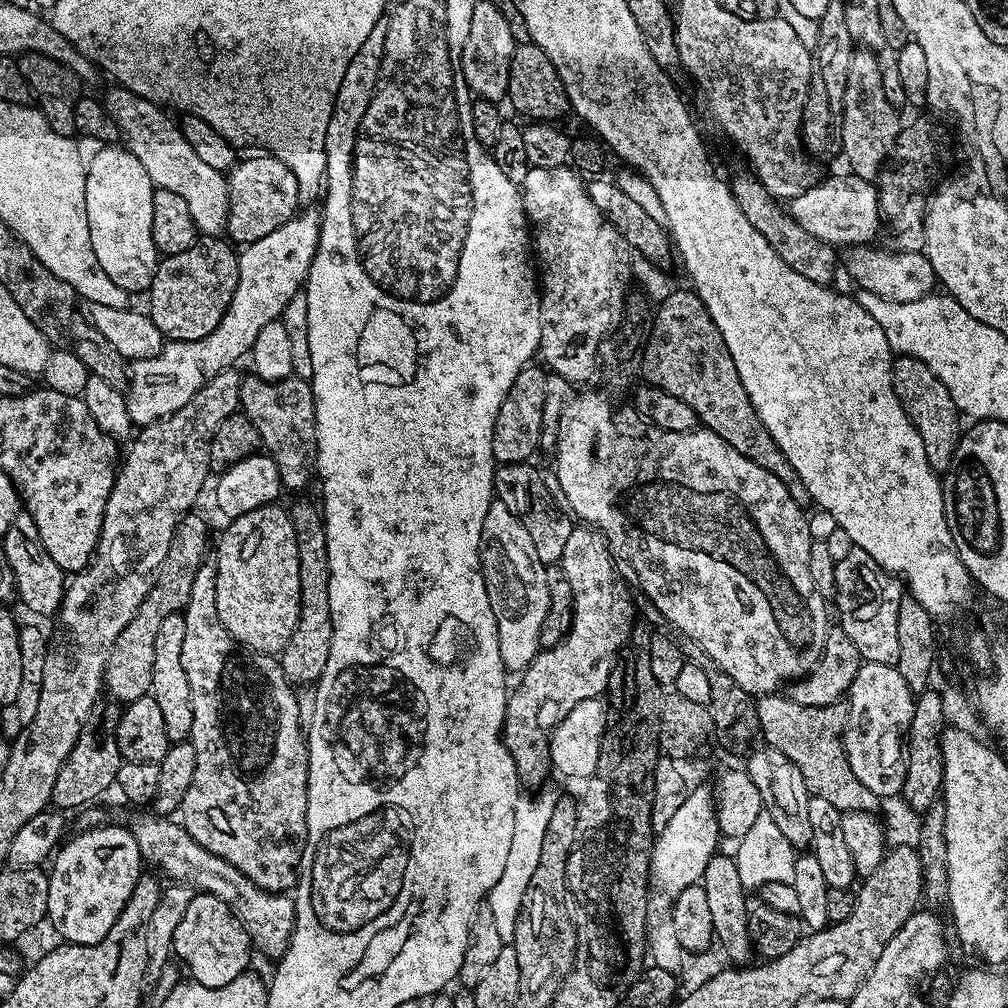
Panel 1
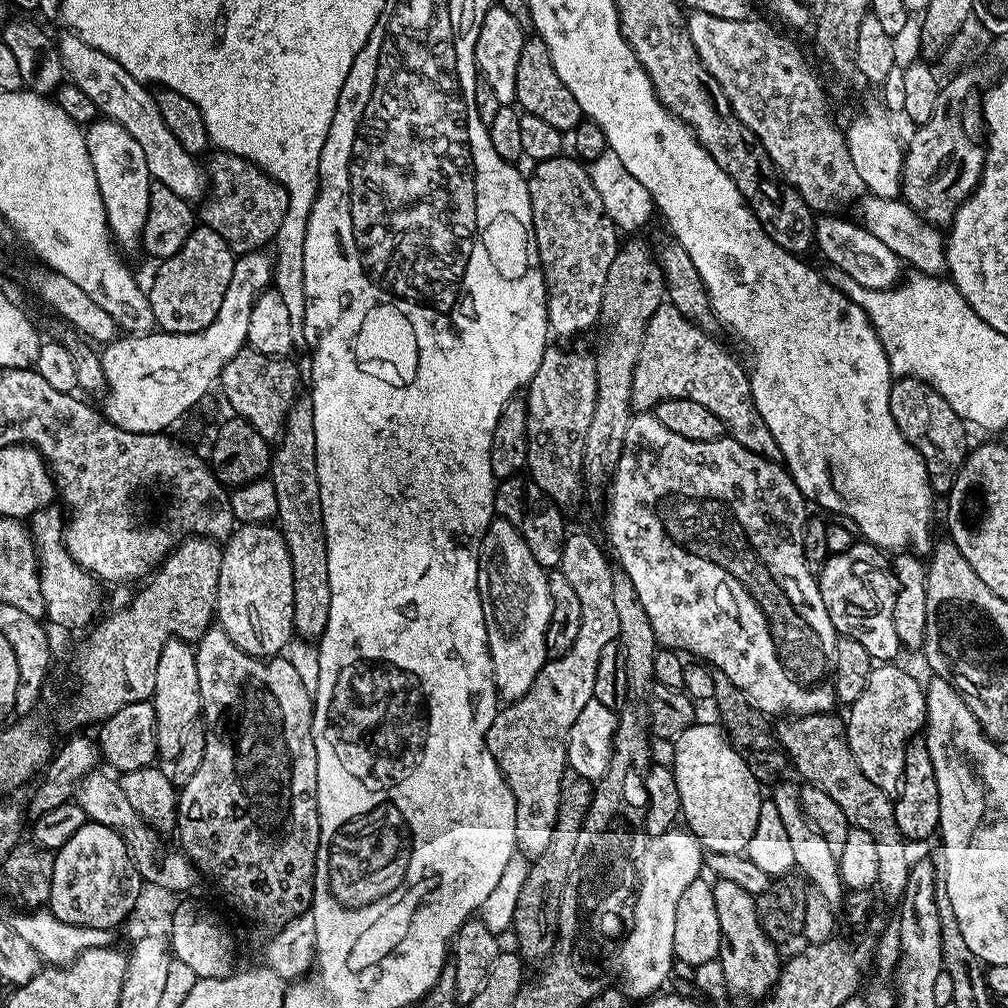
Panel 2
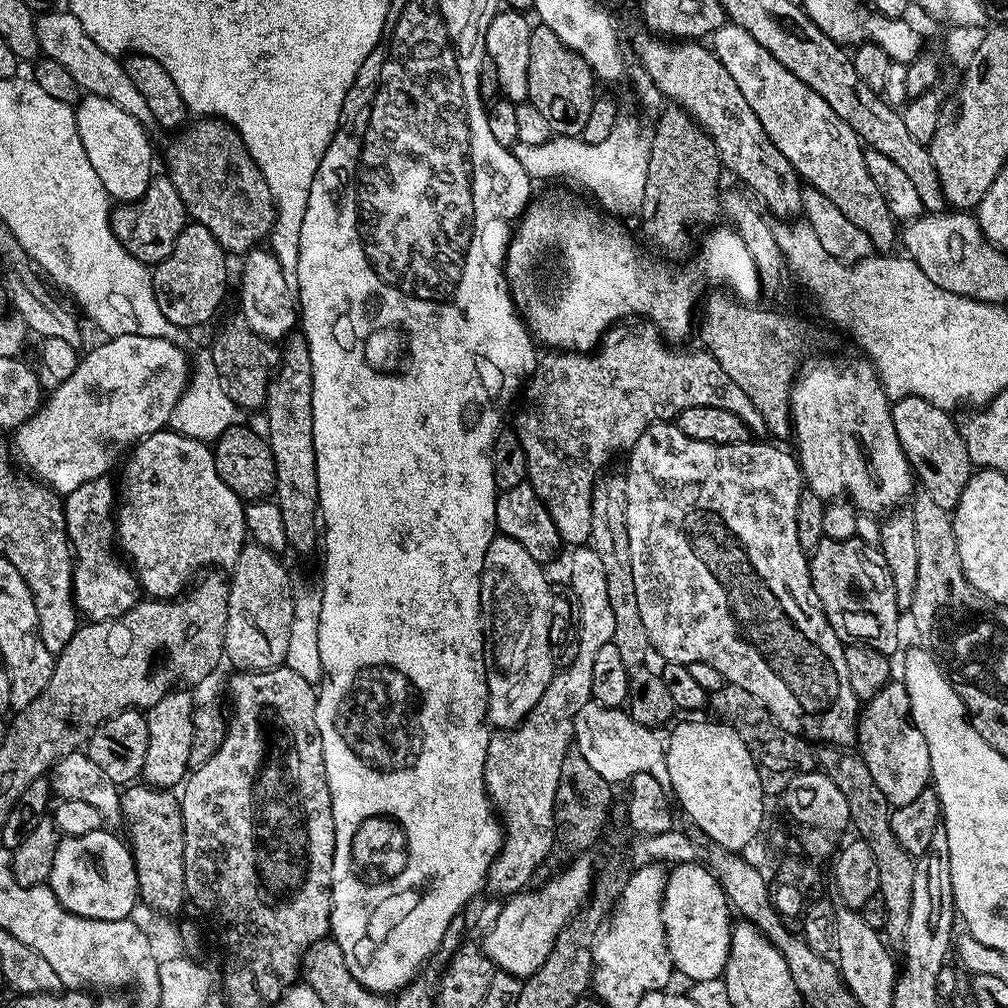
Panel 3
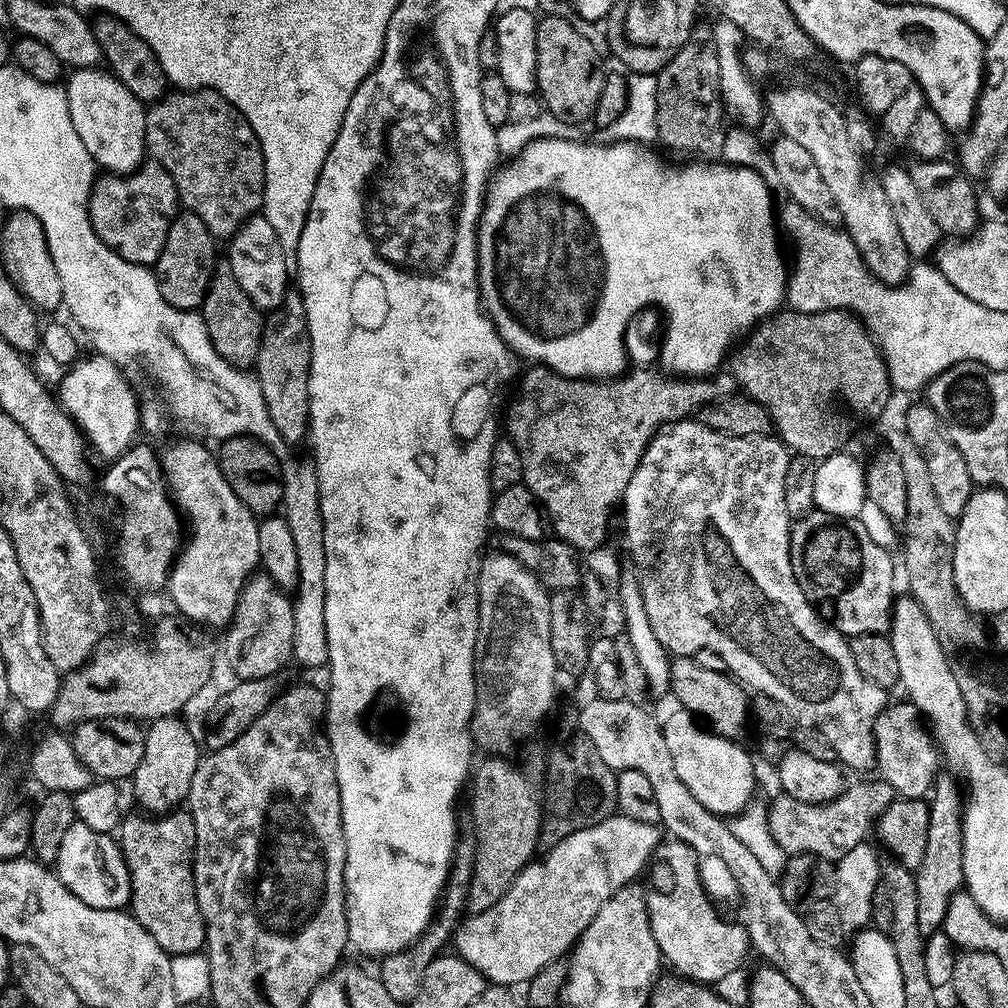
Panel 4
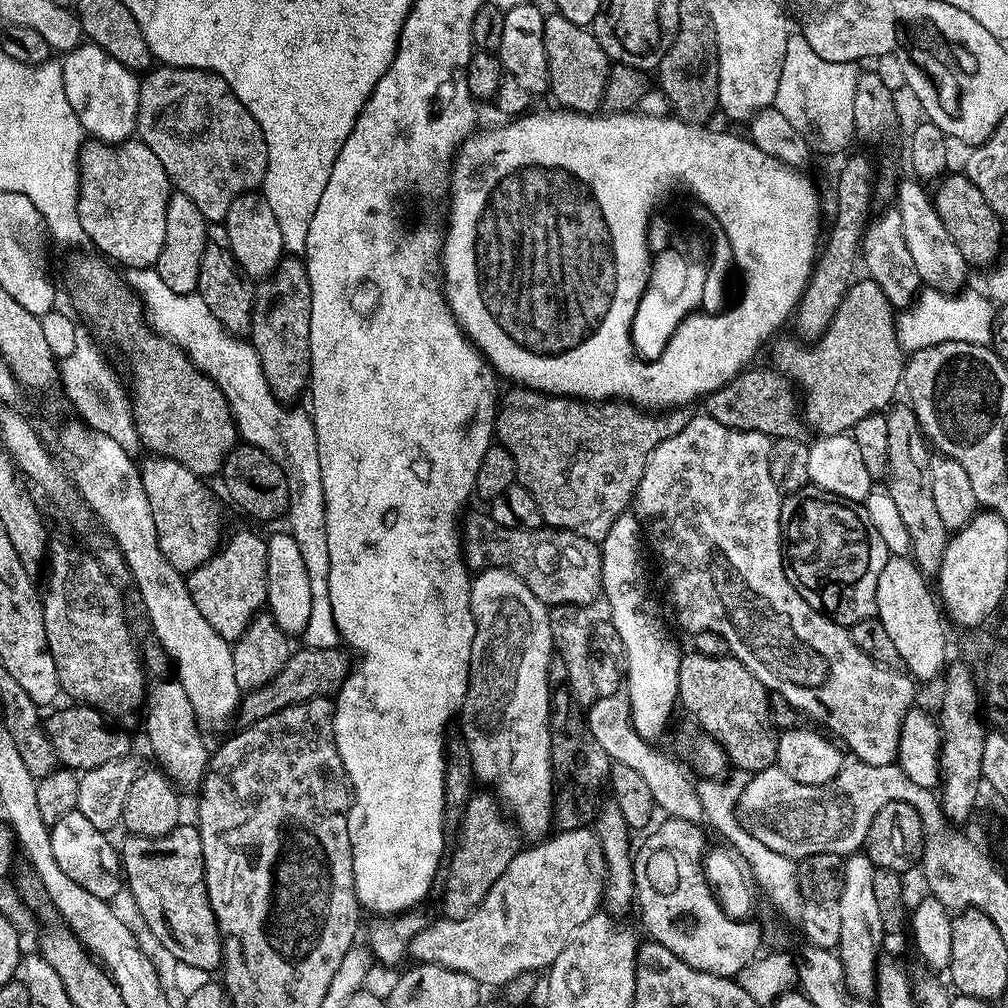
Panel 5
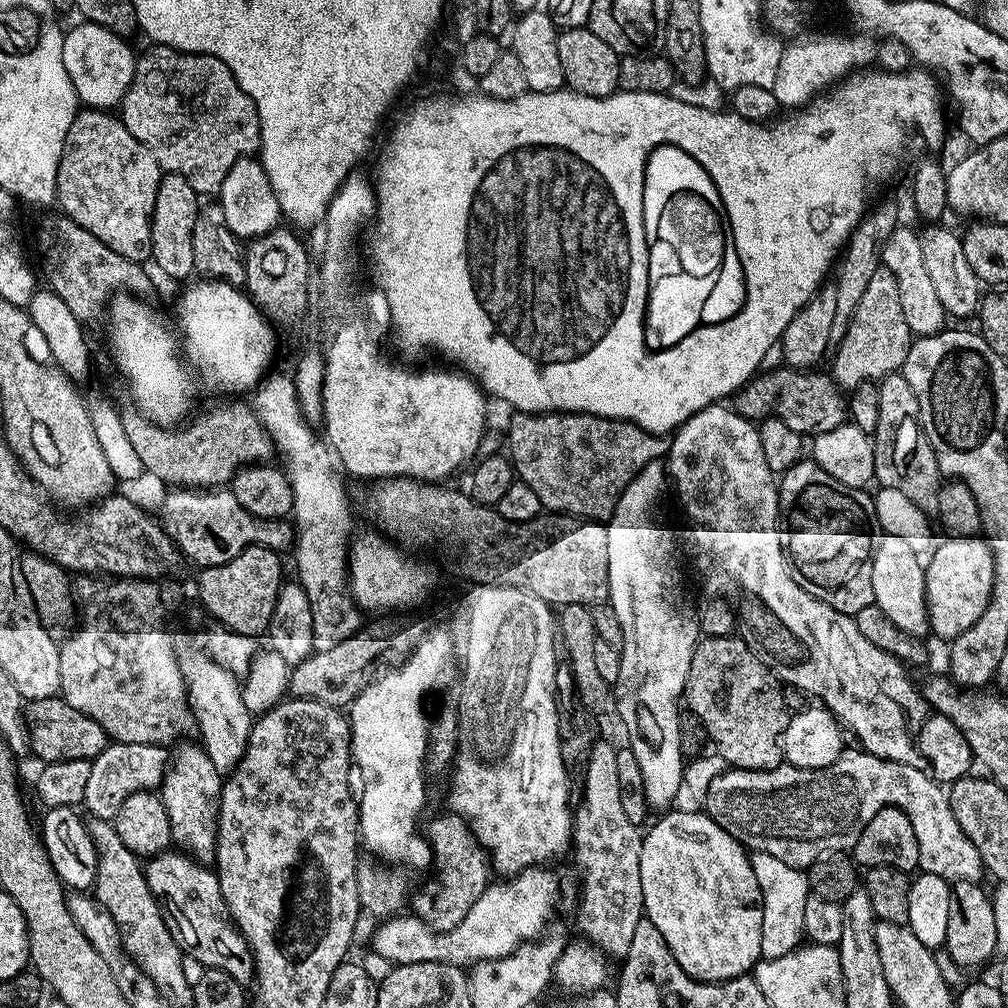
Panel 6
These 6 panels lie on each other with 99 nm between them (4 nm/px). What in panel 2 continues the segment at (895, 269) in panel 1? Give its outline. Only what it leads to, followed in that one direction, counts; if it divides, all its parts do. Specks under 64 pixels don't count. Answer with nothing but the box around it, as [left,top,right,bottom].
[815,214,902,290]

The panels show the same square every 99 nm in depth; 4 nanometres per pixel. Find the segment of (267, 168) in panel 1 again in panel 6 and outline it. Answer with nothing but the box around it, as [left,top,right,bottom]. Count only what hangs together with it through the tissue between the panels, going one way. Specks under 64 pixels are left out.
[118,46,260,197]

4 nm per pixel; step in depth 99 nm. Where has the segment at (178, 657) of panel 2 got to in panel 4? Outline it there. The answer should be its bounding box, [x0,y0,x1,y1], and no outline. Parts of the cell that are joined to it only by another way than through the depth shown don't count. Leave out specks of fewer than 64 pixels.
[130,715,201,814]

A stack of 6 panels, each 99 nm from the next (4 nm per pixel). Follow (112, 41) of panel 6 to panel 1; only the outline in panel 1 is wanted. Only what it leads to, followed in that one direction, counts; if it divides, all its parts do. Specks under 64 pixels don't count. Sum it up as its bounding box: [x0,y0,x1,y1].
[86,146,158,294]

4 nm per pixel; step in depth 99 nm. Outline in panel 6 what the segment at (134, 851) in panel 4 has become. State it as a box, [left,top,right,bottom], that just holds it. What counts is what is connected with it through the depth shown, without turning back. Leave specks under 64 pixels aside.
[143,850,254,985]

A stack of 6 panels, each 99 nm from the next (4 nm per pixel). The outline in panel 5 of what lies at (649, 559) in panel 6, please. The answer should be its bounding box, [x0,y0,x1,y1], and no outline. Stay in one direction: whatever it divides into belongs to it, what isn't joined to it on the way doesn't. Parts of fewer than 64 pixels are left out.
[600,514,682,742]

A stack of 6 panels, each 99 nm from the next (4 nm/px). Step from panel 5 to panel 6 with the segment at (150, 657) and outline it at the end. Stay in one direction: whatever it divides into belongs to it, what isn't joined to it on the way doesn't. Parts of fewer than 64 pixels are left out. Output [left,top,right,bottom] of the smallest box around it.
[160,741,223,865]

